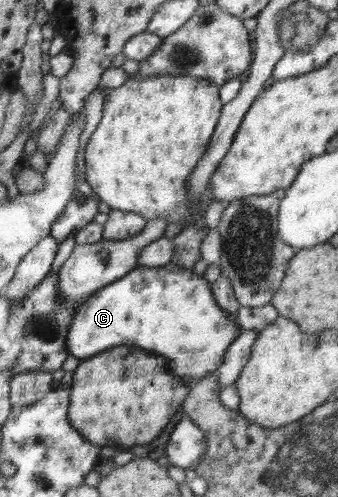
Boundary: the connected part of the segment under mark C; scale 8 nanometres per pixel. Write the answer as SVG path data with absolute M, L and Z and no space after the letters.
M168 264L162 267L135 267L131 269L124 277L113 281L106 285L99 293L92 293L77 307L76 313L72 318L71 325L69 326L67 335L67 350L70 354L75 355L81 361L86 360L89 357L95 356L96 354L103 352L106 349L116 347L118 345L138 345L142 349L146 349L148 353L153 355L161 355L162 357L168 357L172 363L172 371L184 380L186 383L194 383L198 381L198 378L206 377L209 373L214 371L223 362L226 350L230 347L232 341L239 336L239 325L232 317L227 316L223 309L217 304L215 297L211 290L211 283L208 282L202 275L196 274L193 269L182 268L174 266L174 264Z

